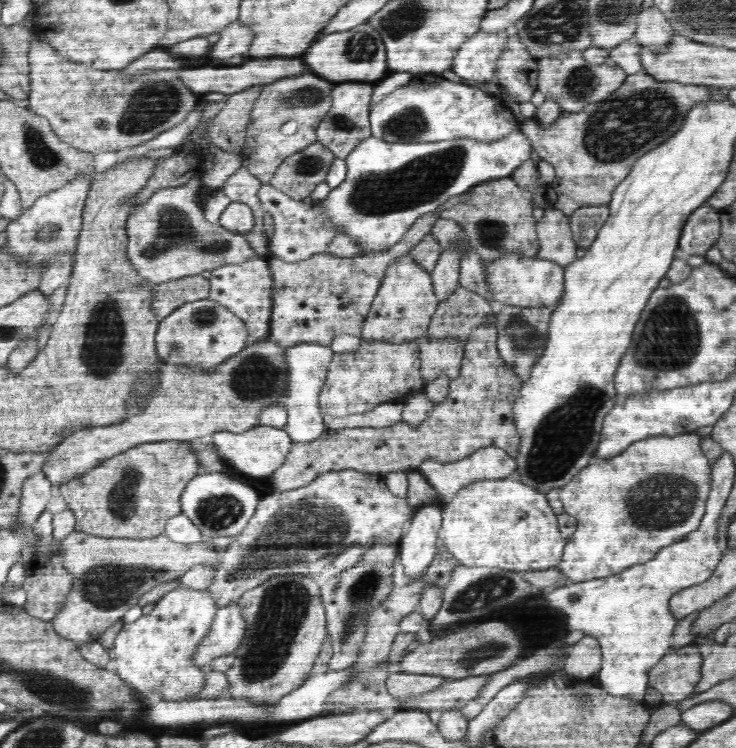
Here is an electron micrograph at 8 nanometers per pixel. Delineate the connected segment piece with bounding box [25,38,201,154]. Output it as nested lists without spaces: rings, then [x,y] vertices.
[[[38,38],[32,39],[28,59],[31,90],[26,107],[46,118],[60,140],[92,154],[145,143],[180,124],[201,101],[179,80],[176,70],[133,75],[99,71],[90,65],[62,59],[46,40]]]

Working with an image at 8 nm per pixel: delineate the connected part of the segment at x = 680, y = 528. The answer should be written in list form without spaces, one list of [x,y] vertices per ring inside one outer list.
[[[695,432],[669,437],[649,436],[633,442],[620,454],[609,459],[592,459],[560,490],[564,512],[578,521],[576,532],[567,540],[562,562],[556,567],[565,574],[569,584],[606,578],[626,571],[626,568],[653,560],[658,550],[678,543],[698,530],[711,489],[710,460],[700,449],[700,437]]]

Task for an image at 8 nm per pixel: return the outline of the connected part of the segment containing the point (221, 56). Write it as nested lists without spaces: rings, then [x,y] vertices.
[[[237,19],[226,29],[223,29],[220,34],[218,42],[213,44],[208,64],[223,66],[236,55],[246,58],[246,54],[255,38],[254,32],[248,26],[243,26]]]

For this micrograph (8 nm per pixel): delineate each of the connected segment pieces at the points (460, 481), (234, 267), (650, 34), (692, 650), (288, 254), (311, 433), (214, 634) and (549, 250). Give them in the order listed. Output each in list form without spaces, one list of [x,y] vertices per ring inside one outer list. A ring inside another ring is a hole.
[[[496,446],[479,448],[476,452],[461,458],[458,462],[436,462],[435,460],[424,460],[416,469],[422,473],[426,480],[437,490],[439,500],[442,504],[450,504],[456,493],[479,480],[496,480],[509,477],[517,470],[517,462],[504,449]]]
[[[254,255],[240,264],[225,264],[211,271],[209,300],[226,307],[232,314],[243,320],[248,331],[247,344],[256,344],[271,336],[270,318],[273,304],[273,280],[268,257]]]
[[[652,6],[642,8],[639,12],[637,30],[633,39],[641,46],[662,52],[675,34],[664,13],[658,7]]]
[[[691,644],[676,649],[670,648],[670,650],[658,660],[656,666],[650,668],[648,672],[648,687],[660,692],[662,695],[662,704],[683,701],[694,692],[696,684],[700,682],[702,665],[703,657],[696,645]]]
[[[270,183],[263,184],[258,190],[258,199],[262,208],[271,214],[274,219],[275,231],[269,240],[269,256],[276,256],[288,263],[310,258],[320,253],[326,253],[332,238],[340,233],[323,214],[320,201],[309,198],[309,202],[298,201],[276,190]]]
[[[305,342],[285,347],[283,353],[287,370],[289,370],[287,387],[283,396],[283,405],[286,407],[288,418],[283,429],[290,435],[292,444],[316,440],[327,429],[323,423],[323,416],[320,414],[318,394],[326,382],[329,364],[335,352],[330,346]]]
[[[237,603],[218,608],[210,625],[208,636],[194,651],[194,664],[205,668],[211,660],[233,654],[244,640],[244,636],[246,636],[246,621]]]
[[[549,205],[535,229],[540,243],[536,257],[552,260],[563,267],[577,259],[577,244],[572,236],[570,217],[566,213]]]

